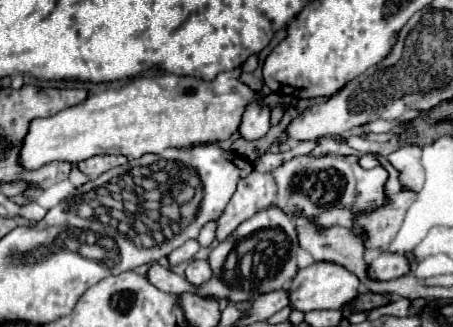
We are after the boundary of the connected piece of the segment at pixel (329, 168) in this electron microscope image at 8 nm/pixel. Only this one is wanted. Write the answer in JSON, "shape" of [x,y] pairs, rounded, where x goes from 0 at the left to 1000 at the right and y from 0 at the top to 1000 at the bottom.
{"shape":[[[667,474],[667,480],[649,480],[631,498],[623,498],[614,517],[596,523],[596,529],[570,529],[556,523],[552,541],[539,541],[525,560],[525,578],[517,590],[517,602],[508,609],[508,621],[499,627],[490,664],[481,670],[481,694],[477,694],[477,731],[494,737],[530,682],[539,682],[543,670],[561,664],[565,651],[596,639],[596,633],[618,633],[631,657],[640,657],[645,670],[653,664],[675,664],[684,670],[693,688],[702,694],[786,694],[786,664],[795,651],[821,651],[826,639],[839,639],[857,621],[852,609],[852,554],[857,554],[857,523],[848,511],[826,511],[826,517],[799,517],[790,498],[786,474],[711,474],[711,480],[693,480],[693,474]]]}

